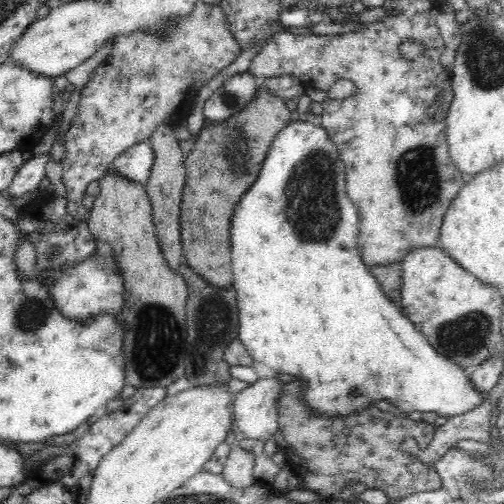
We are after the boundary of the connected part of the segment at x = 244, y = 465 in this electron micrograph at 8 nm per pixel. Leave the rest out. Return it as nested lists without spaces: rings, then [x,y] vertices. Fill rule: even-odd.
[[[238,442],[231,445],[221,475],[234,488],[248,488],[255,485],[253,477],[254,457],[249,450],[244,450]]]

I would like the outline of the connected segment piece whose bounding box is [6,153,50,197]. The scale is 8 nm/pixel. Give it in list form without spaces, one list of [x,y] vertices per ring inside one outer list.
[[[50,153],[33,156],[16,172],[10,186],[6,191],[9,197],[22,197],[25,193],[40,188],[39,184],[44,177],[45,166],[50,158]]]

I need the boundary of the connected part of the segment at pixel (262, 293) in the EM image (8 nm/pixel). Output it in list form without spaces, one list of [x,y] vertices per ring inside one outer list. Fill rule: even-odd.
[[[301,120],[292,121],[284,126],[283,130],[274,138],[270,151],[266,154],[262,168],[254,181],[254,184],[244,192],[239,204],[235,208],[235,214],[230,221],[230,248],[232,259],[232,286],[237,295],[238,309],[238,336],[242,345],[246,346],[248,355],[256,362],[264,364],[279,372],[290,374],[301,384],[305,384],[305,392],[301,397],[309,408],[313,408],[317,414],[325,416],[348,416],[348,414],[360,414],[370,404],[387,400],[391,406],[400,408],[403,415],[408,413],[437,412],[440,416],[451,417],[474,410],[476,406],[487,397],[480,394],[471,383],[469,371],[460,368],[450,359],[436,353],[429,344],[428,339],[414,326],[413,322],[401,312],[399,304],[394,303],[381,289],[378,281],[369,272],[361,259],[358,250],[358,210],[347,197],[345,191],[345,164],[338,156],[338,149],[330,141],[328,133],[321,127]]]

